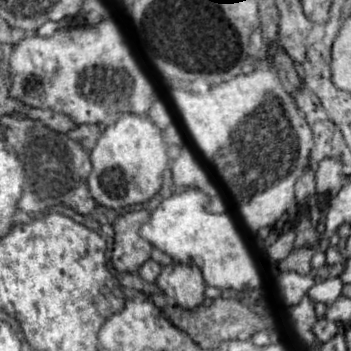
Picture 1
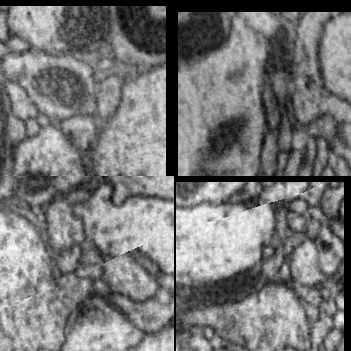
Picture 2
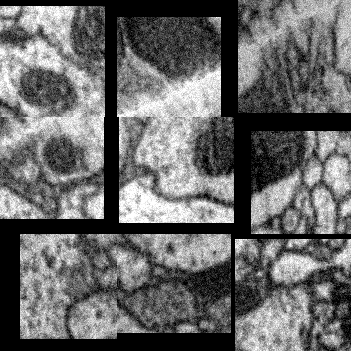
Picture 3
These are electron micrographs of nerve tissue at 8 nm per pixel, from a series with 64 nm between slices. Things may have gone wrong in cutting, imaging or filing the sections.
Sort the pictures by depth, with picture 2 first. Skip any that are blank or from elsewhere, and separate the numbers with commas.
2, 3, 1

